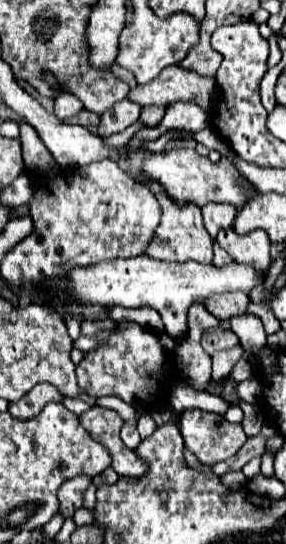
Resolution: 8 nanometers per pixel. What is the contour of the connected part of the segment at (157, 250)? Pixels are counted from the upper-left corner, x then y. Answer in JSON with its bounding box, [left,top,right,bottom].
[145,182,213,264]

